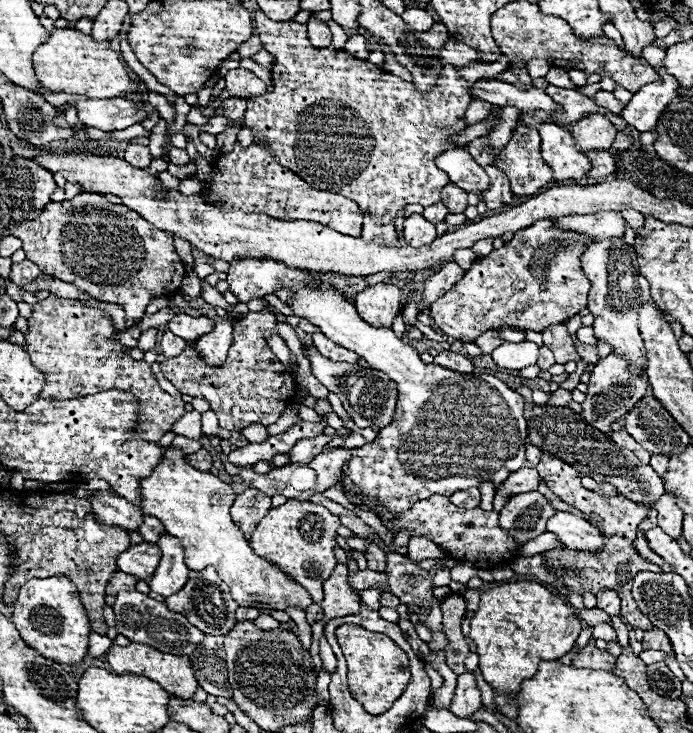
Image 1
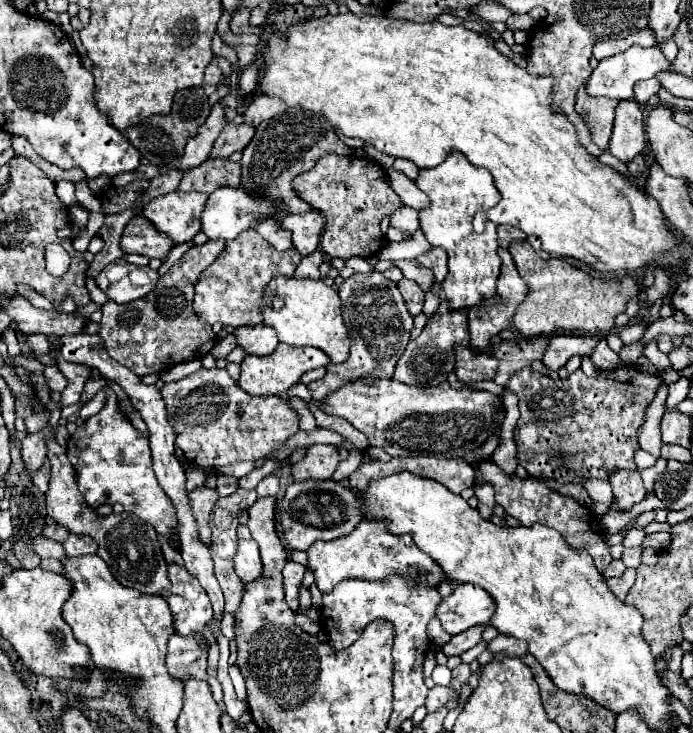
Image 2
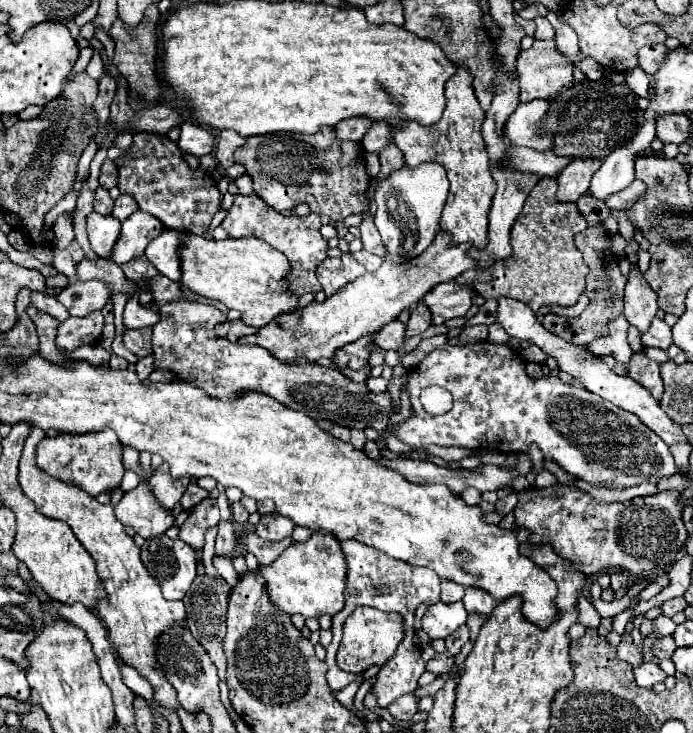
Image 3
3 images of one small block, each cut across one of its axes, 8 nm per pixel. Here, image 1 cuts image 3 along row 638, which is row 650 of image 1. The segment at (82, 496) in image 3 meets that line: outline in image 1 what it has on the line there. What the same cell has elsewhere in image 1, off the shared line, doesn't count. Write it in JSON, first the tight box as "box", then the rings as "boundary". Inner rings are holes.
{"box":[108,644,198,698],"boundary":[[[130,644],[130,646],[112,646],[108,652],[108,664],[116,674],[136,674],[150,678],[152,682],[158,682],[166,692],[180,696],[180,698],[192,698],[198,682],[192,672],[192,664],[188,656],[174,656],[174,654],[164,654],[158,652],[146,644]]]}

